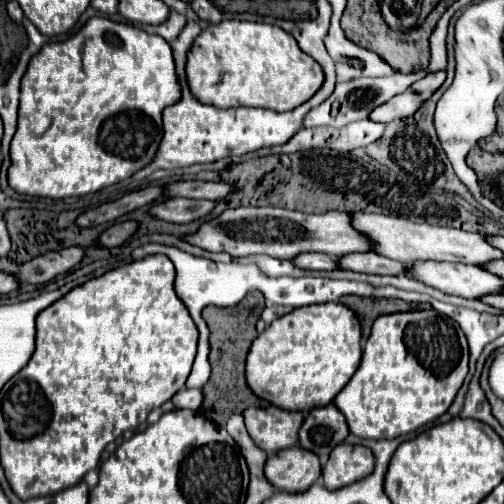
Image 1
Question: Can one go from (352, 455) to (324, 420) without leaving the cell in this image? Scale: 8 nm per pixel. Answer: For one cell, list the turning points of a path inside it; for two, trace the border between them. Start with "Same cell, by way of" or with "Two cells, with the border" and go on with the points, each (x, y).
Two cells, with the border (323, 466), (327, 463), (327, 460), (329, 459), (330, 453), (333, 451), (333, 448), (336, 448), (339, 444), (345, 442)

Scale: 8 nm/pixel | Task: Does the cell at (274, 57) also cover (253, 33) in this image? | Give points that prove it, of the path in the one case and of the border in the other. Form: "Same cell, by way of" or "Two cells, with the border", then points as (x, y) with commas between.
Same cell, by way of (262, 30)

